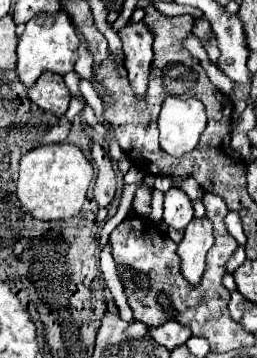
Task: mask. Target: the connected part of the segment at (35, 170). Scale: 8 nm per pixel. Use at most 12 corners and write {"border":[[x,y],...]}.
{"border":[[78,145],[22,155],[16,195],[36,219],[80,213],[94,169]]}

